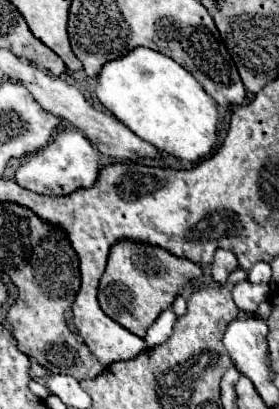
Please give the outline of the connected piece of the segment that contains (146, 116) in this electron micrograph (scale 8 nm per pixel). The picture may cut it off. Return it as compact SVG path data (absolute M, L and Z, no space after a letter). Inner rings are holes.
M135 48L127 56L107 62L99 74L97 98L131 132L179 160L201 160L217 140L215 100L183 66L151 48Z

